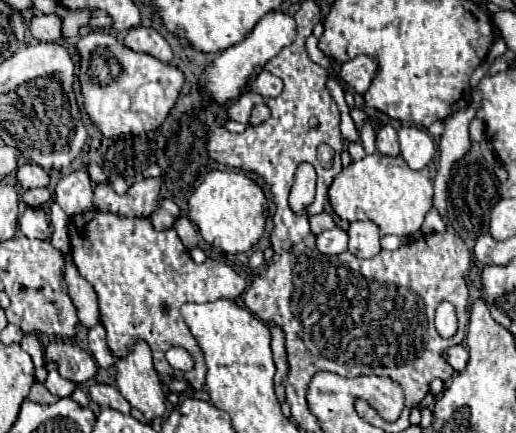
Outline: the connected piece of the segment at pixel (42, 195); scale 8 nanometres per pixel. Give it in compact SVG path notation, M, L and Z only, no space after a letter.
M32 188L32 190L26 190L22 192L22 200L32 206L32 208L38 208L42 204L46 204L50 200L50 192L46 188Z

